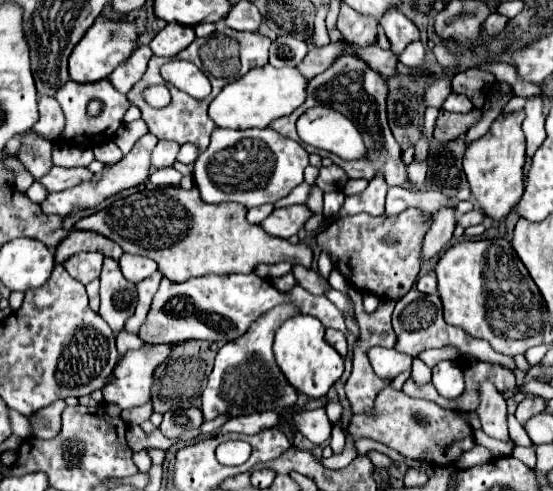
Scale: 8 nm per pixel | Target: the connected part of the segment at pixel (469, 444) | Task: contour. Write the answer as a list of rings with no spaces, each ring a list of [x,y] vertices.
[[[387,386],[377,394],[371,414],[353,414],[351,416],[343,452],[337,456],[331,456],[331,458],[321,458],[321,464],[325,468],[333,468],[333,470],[349,466],[357,456],[355,442],[359,438],[377,440],[377,442],[397,450],[405,458],[425,460],[433,466],[453,466],[461,458],[463,452],[477,446],[477,442],[473,438],[473,426],[465,412],[443,408],[431,400],[411,398],[403,390],[395,390],[393,386]]]

